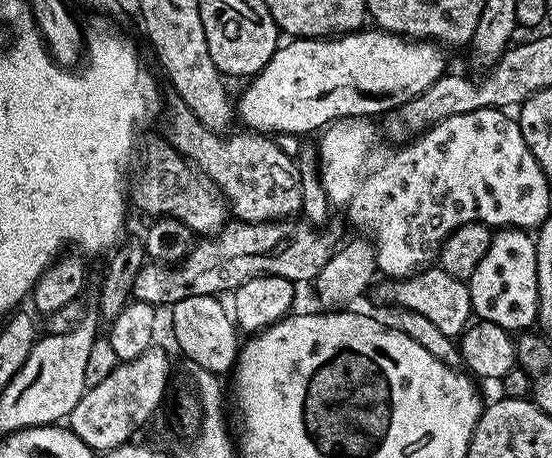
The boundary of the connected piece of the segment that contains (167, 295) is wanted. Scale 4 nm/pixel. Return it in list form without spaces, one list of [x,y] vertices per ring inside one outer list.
[[[298,218],[265,220],[263,224],[227,223],[226,227],[214,235],[199,239],[191,247],[188,255],[176,264],[146,262],[136,274],[132,293],[133,299],[148,302],[155,306],[161,306],[161,304],[171,306],[180,302],[181,299],[191,298],[193,295],[218,296],[223,294],[222,292],[233,293],[234,289],[244,282],[248,282],[248,278],[256,278],[257,276],[279,276],[295,282],[313,281],[315,276],[320,274],[321,268],[328,262],[332,253],[329,238],[321,236],[318,232],[321,231],[315,225],[303,222]]]

